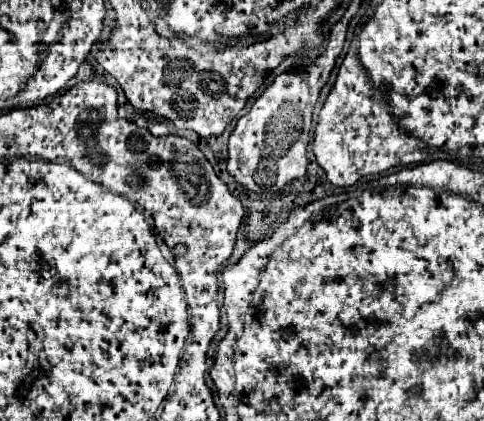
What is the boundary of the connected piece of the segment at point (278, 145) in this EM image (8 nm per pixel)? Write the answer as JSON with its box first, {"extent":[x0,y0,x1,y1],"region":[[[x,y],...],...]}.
{"extent":[228,17,348,193],"region":[[[348,17],[336,23],[330,29],[328,49],[324,55],[306,69],[306,75],[298,75],[296,71],[284,73],[274,79],[270,87],[254,101],[252,111],[238,119],[236,129],[230,135],[228,143],[228,175],[236,179],[244,189],[252,193],[264,191],[280,191],[294,179],[304,177],[306,173],[306,147],[310,141],[310,123],[312,109],[318,101],[322,87],[328,83],[328,77],[336,65],[338,55],[342,53],[342,45],[346,39]]]}

